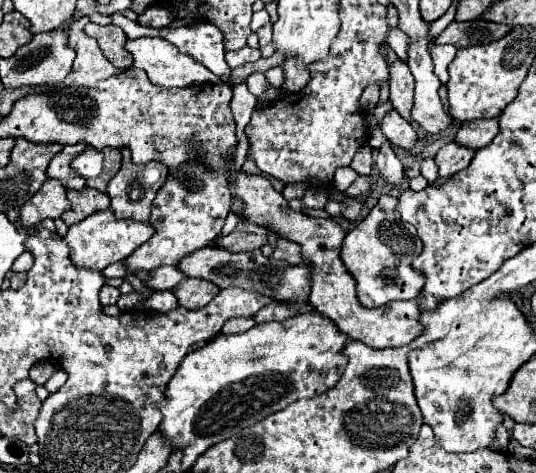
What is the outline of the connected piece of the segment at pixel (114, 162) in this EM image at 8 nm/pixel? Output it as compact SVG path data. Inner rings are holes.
M105 149L103 151L103 175L99 175L99 179L89 179L87 185L103 191L103 187L119 171L119 167L121 167L121 151L119 149Z

